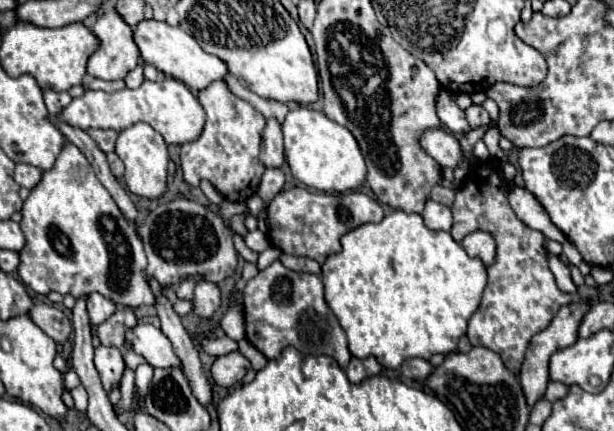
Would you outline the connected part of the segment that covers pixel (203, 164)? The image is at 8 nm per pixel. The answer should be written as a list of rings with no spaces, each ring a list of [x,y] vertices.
[[[212,81],[198,93],[198,101],[206,111],[206,125],[200,139],[180,147],[180,167],[184,171],[184,179],[192,187],[198,187],[200,179],[208,179],[224,199],[246,201],[256,193],[264,173],[258,151],[266,119],[248,101],[230,93],[224,81]]]

